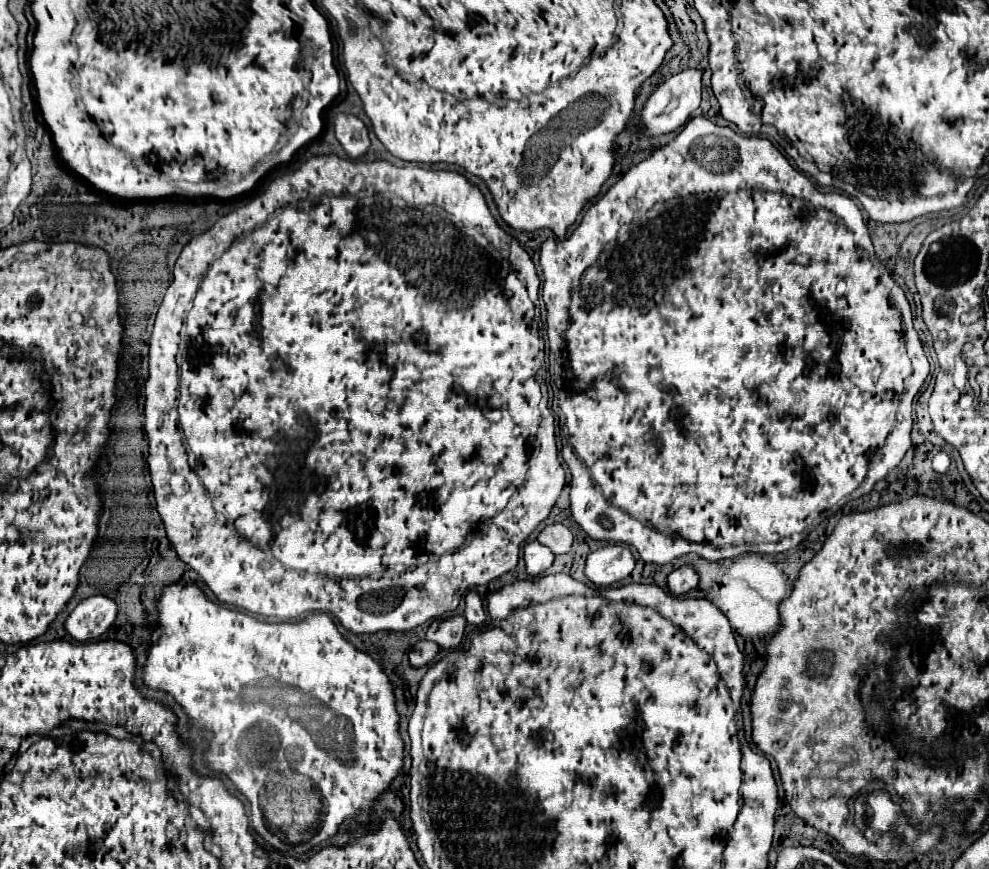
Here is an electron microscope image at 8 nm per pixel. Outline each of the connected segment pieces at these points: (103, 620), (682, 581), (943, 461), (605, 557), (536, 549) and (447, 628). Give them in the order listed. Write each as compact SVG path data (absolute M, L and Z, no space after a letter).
M94 595L78 603L78 607L64 621L66 633L74 641L90 641L108 631L116 619L116 603L104 595Z
M684 565L684 567L680 567L680 569L676 569L676 571L672 571L668 575L668 583L666 585L668 585L670 593L684 595L684 593L692 591L698 585L698 575L696 575L696 571L692 567Z
M940 451L940 453L936 453L936 457L934 457L934 461L932 461L932 467L934 467L934 471L944 474L948 471L950 463L950 457L948 457L944 451Z
M606 545L586 559L586 577L598 587L610 587L622 579L626 579L636 561L628 547L622 545Z
M538 541L524 545L524 561L526 561L526 573L530 577L542 575L554 561L554 555L550 549L542 547Z
M462 615L436 619L430 623L426 631L426 639L438 643L442 649L456 649L462 641L464 627L466 627L466 619Z

